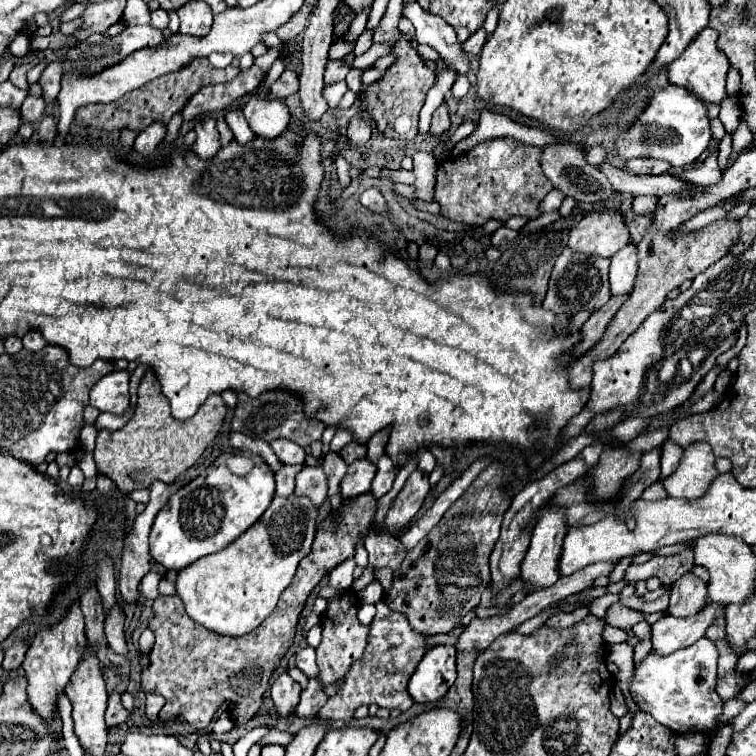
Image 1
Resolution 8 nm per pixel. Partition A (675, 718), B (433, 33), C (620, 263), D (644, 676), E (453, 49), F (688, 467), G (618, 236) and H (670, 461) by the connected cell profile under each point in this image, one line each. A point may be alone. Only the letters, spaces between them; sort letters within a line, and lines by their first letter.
A D
B E
C
F
G
H

